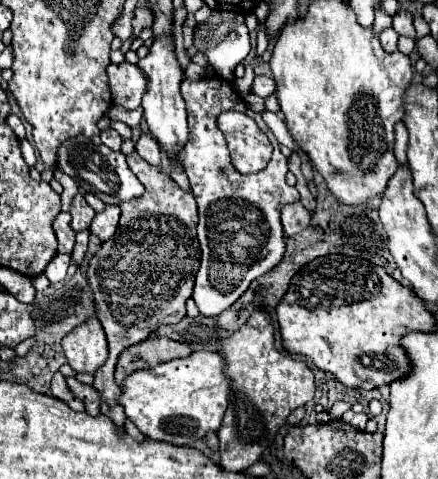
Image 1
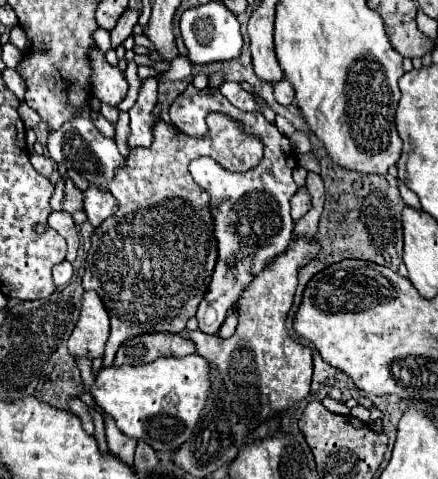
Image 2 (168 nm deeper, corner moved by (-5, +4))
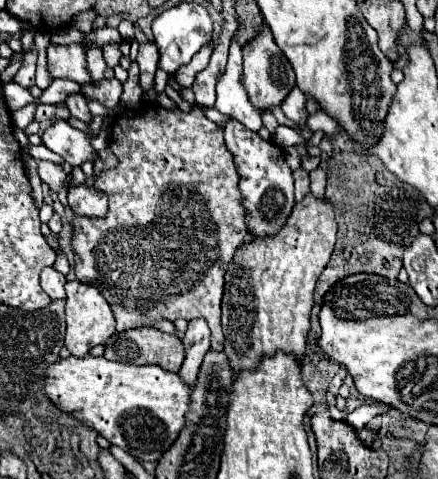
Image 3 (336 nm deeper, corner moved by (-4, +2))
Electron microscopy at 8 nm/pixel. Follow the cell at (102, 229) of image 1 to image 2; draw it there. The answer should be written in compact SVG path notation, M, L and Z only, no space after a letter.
M91 184L83 194L83 212L93 226L99 226L107 216L115 212L115 198L99 186Z

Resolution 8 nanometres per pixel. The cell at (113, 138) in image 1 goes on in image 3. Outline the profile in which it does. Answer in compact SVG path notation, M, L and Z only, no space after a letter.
M70 94L70 96L66 98L66 104L68 104L68 110L70 110L70 114L72 114L74 118L78 118L78 120L82 120L82 122L86 122L86 124L92 122L92 114L90 114L90 110L88 110L88 106L86 106L86 100L84 100L80 94Z

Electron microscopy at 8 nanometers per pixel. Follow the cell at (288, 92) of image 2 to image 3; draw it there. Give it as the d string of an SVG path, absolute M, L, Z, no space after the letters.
M294 88L288 96L286 96L286 102L282 102L282 112L294 122L294 124L300 124L300 126L304 126L304 122L306 122L306 110L304 110L304 102L306 102L306 96L298 90L298 88Z

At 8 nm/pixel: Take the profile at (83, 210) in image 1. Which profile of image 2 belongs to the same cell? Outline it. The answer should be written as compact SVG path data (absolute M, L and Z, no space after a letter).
M65 178L65 198L63 198L63 210L73 214L75 210L83 210L83 192L73 184L73 180Z

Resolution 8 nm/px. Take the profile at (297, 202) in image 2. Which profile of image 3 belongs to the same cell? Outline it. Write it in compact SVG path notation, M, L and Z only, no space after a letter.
M298 168L292 172L294 174L294 194L296 194L296 204L298 200L302 200L308 192L310 192L310 180L308 180L308 172L304 168Z

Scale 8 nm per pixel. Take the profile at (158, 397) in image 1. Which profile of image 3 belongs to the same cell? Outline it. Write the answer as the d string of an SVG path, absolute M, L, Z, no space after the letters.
M90 354L84 358L62 358L52 364L46 372L44 392L58 408L72 412L110 444L124 448L142 462L156 462L176 442L192 402L192 388L178 372L168 372L154 364L130 366L110 362Z

